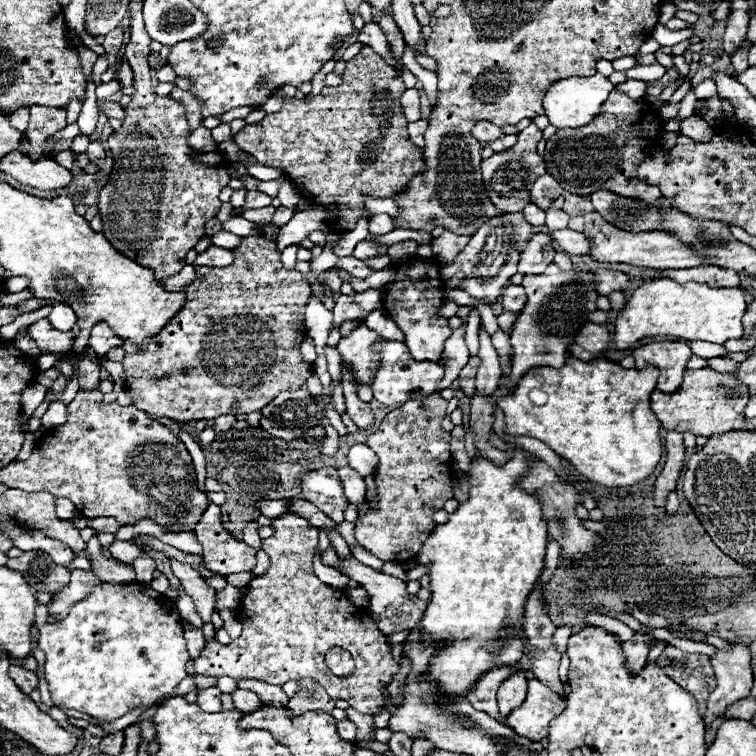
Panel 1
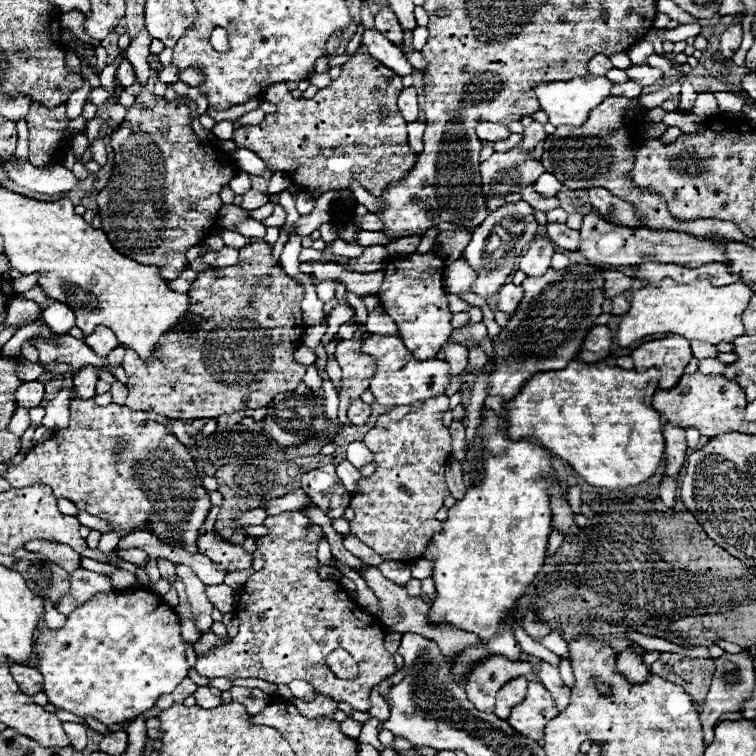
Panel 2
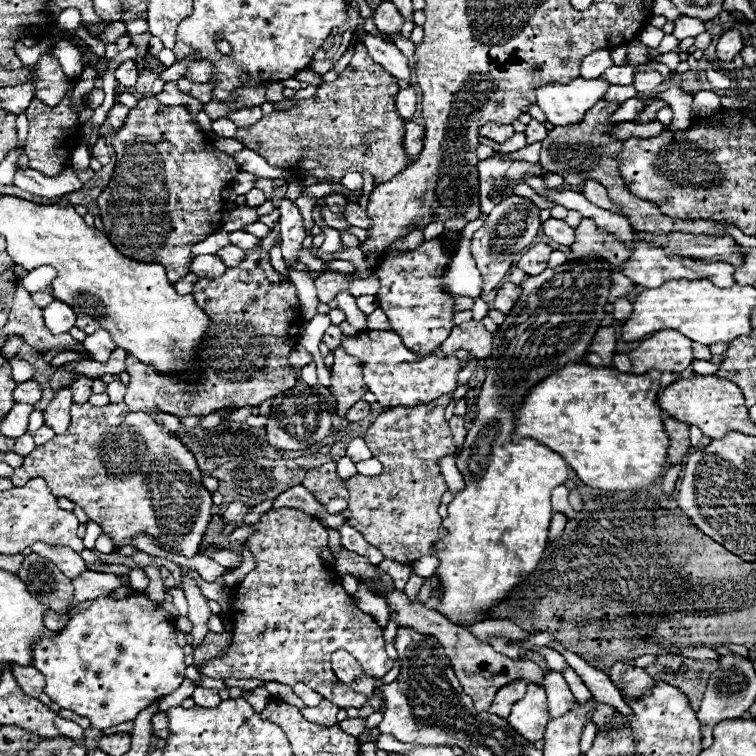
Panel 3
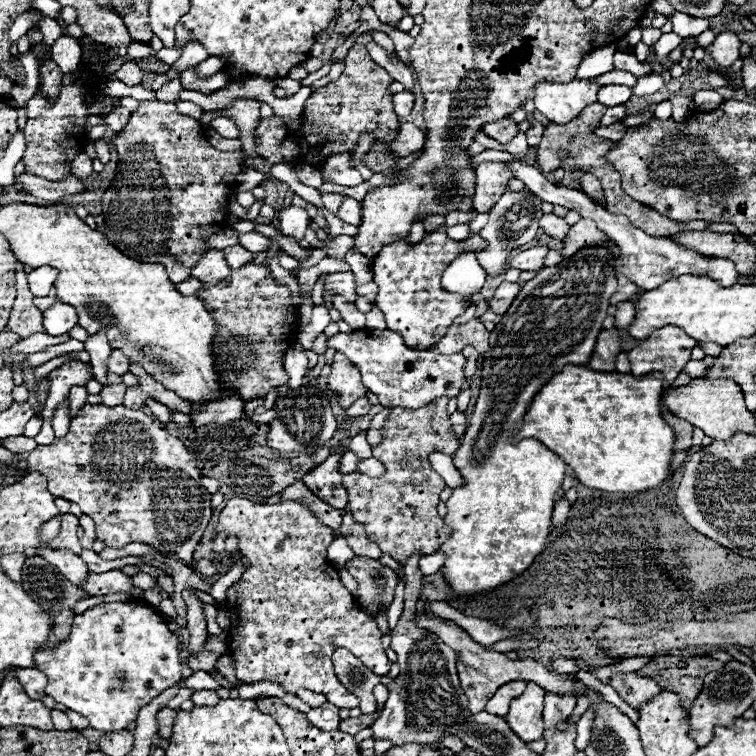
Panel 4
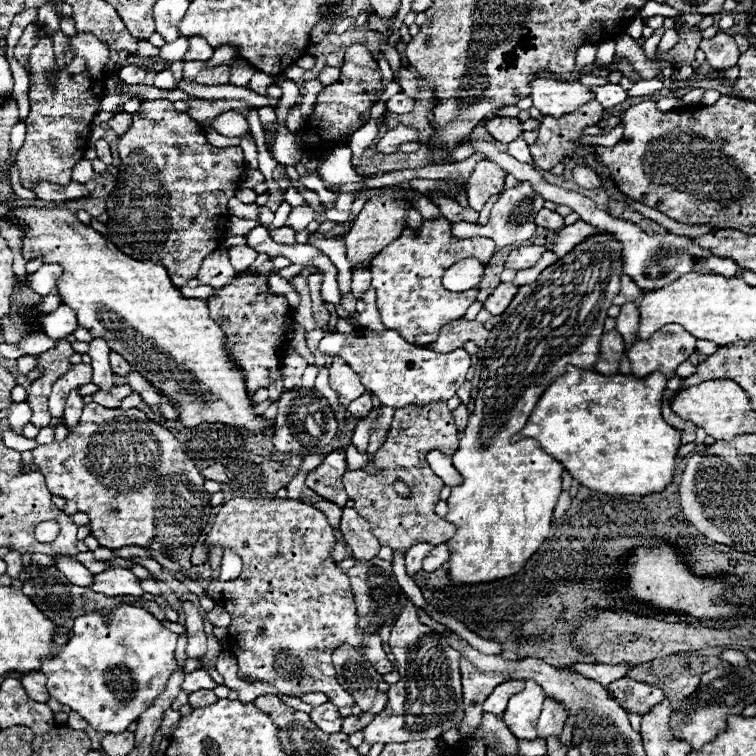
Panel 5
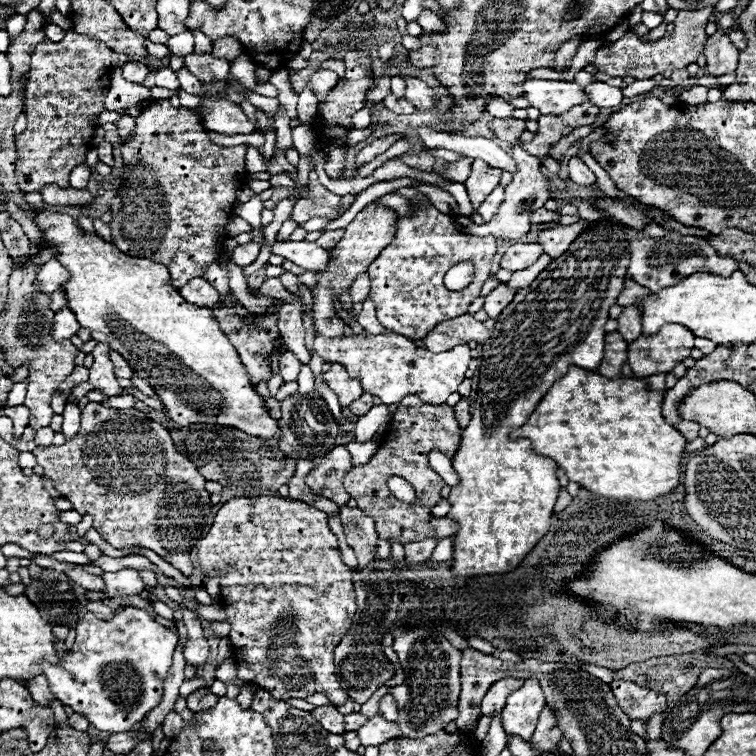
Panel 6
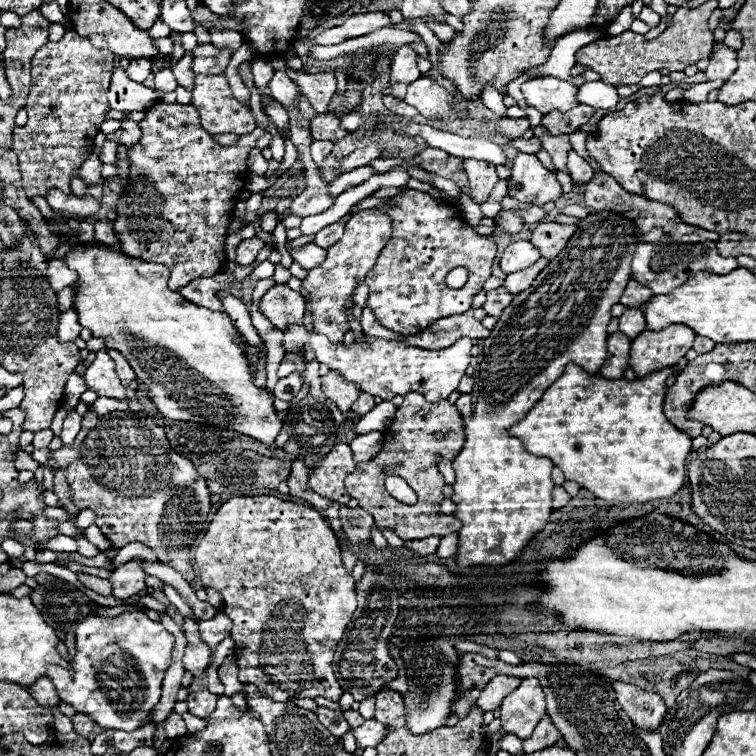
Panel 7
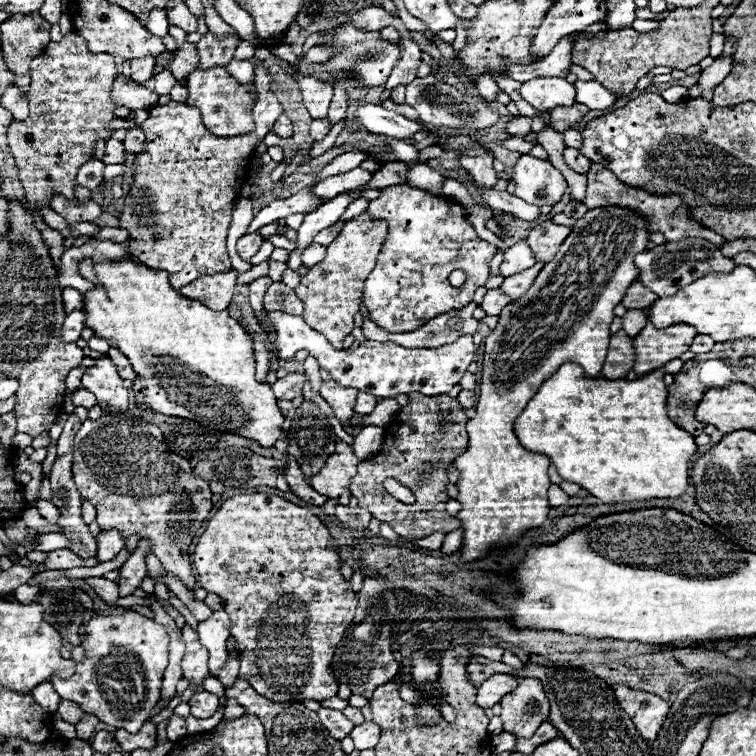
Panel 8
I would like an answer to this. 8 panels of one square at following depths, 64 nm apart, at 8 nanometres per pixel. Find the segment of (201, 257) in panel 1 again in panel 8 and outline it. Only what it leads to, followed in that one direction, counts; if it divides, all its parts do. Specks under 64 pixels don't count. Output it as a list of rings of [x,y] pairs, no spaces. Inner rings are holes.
[[[250,232],[250,234],[244,234],[242,238],[238,238],[236,242],[236,252],[244,258],[244,260],[250,260],[262,246],[262,236],[260,232]]]

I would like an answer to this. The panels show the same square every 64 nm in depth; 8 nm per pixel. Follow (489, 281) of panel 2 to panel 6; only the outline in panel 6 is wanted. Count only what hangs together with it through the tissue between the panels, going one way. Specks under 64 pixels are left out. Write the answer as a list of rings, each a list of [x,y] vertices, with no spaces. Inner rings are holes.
[[[514,142],[512,144],[512,158],[516,160],[516,172],[514,172],[514,178],[512,182],[506,186],[506,196],[504,196],[504,202],[502,206],[498,208],[498,214],[486,222],[484,226],[482,224],[474,224],[472,220],[468,218],[458,218],[458,230],[466,230],[470,234],[478,234],[478,236],[498,236],[498,238],[504,238],[504,240],[518,240],[522,238],[524,234],[528,234],[530,230],[530,214],[538,208],[542,208],[546,204],[546,200],[550,200],[554,196],[554,190],[552,190],[552,184],[548,182],[548,178],[542,174],[542,166],[540,166],[540,160],[528,152],[524,152],[520,148],[520,142]]]

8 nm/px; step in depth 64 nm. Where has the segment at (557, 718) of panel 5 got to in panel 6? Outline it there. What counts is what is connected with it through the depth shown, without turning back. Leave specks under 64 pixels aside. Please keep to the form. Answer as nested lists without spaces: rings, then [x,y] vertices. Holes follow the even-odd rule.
[[[548,708],[542,710],[540,720],[536,724],[536,730],[534,730],[534,734],[532,734],[532,738],[530,738],[528,744],[532,748],[540,750],[540,752],[550,752],[550,750],[554,750],[558,746],[560,738],[562,738],[562,732],[558,728],[554,712],[550,712]]]

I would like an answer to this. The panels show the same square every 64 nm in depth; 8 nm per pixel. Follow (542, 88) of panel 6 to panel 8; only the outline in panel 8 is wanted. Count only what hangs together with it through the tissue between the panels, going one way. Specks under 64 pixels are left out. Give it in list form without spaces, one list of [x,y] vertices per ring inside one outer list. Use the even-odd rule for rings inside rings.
[[[540,76],[522,82],[520,96],[538,110],[552,110],[554,106],[572,106],[576,90],[566,78]]]

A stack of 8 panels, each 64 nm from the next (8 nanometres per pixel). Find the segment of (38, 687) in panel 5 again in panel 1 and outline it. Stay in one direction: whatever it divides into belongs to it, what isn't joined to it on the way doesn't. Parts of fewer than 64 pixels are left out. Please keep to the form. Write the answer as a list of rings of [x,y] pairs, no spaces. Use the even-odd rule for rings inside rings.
[[[10,666],[10,678],[16,682],[16,686],[24,694],[30,694],[32,690],[38,690],[38,676],[32,670],[26,670],[22,666]]]

